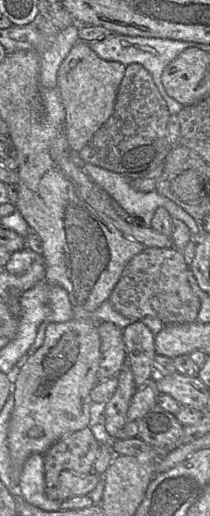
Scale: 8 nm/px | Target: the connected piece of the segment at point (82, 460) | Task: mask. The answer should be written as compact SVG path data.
M87 426L65 435L43 454L45 493L49 499L58 500L59 475L62 471L79 474L93 472L99 445Z

